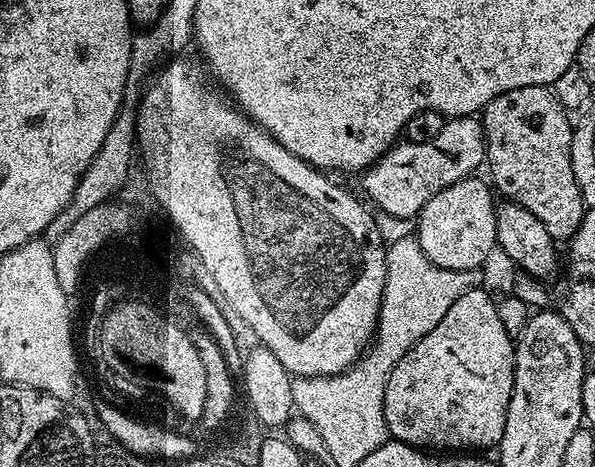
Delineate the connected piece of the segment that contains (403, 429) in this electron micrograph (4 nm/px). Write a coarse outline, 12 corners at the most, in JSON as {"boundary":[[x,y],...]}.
{"boundary":[[459,295],[385,388],[392,440],[500,446],[515,341]]}

